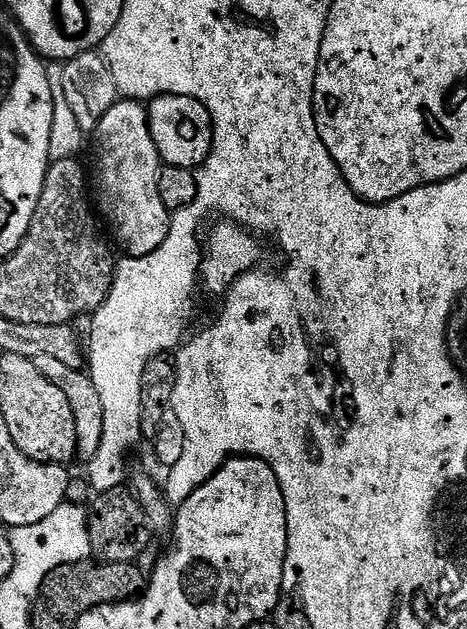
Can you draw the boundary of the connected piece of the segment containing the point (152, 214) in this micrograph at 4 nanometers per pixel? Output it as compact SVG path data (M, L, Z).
M121 98L102 117L94 132L96 138L96 187L100 190L98 211L112 226L111 238L124 246L123 254L146 257L166 241L170 213L158 194L162 160L154 145L148 124L148 109L143 102Z

